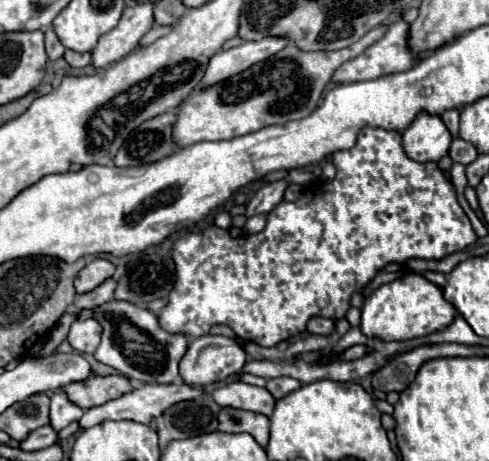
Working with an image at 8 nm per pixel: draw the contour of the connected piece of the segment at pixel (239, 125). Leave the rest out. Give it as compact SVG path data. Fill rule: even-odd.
M377 26L353 46L335 52L301 52L289 42L285 50L277 52L265 62L251 66L241 76L237 74L207 90L193 90L189 100L179 110L179 118L173 128L175 142L179 146L187 146L203 140L229 140L257 132L271 124L285 124L307 118L319 106L321 94L331 82L335 70L343 62L367 50L385 34L385 30L385 26Z

